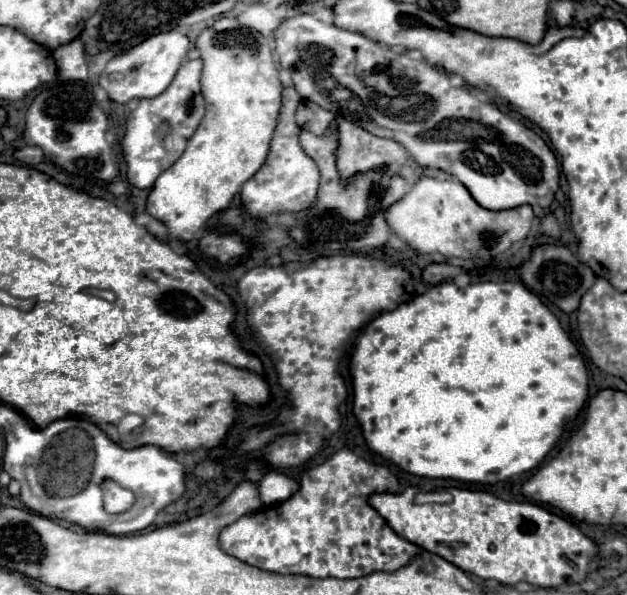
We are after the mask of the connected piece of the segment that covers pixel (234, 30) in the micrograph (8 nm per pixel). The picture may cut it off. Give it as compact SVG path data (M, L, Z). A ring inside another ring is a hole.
M222 17L198 35L196 47L204 61L200 83L206 99L206 115L196 133L190 137L182 157L156 179L146 201L146 213L166 225L168 241L190 241L198 237L206 221L214 213L226 209L242 183L246 183L264 165L282 107L282 83L272 57L272 45L262 33L244 27L238 19Z

